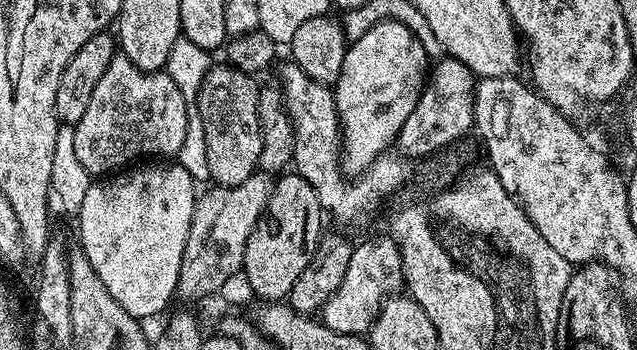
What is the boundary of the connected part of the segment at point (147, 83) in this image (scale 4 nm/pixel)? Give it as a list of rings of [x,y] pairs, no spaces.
[[[114,55],[107,73],[99,77],[95,93],[91,93],[87,113],[73,127],[75,157],[93,177],[105,177],[124,168],[125,159],[132,155],[177,157],[191,118],[185,99],[186,92],[180,91],[164,70],[144,71],[127,56]]]

